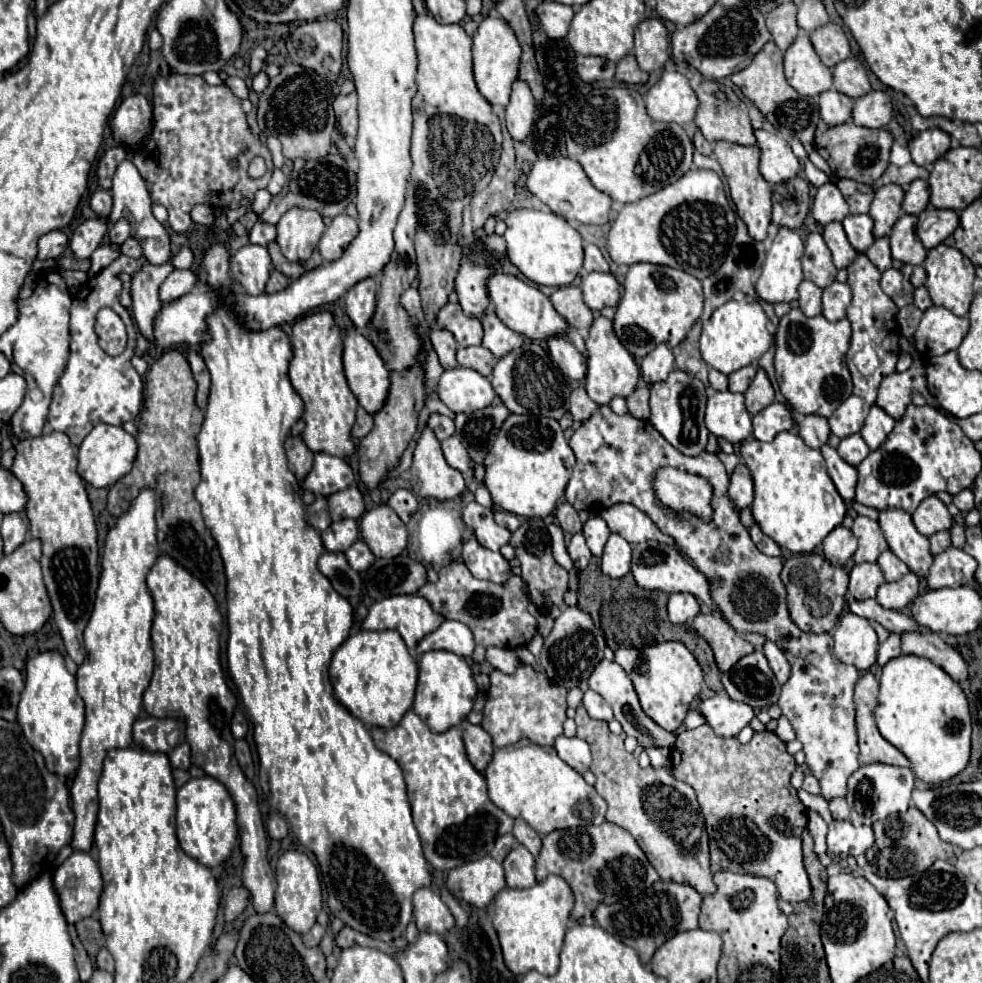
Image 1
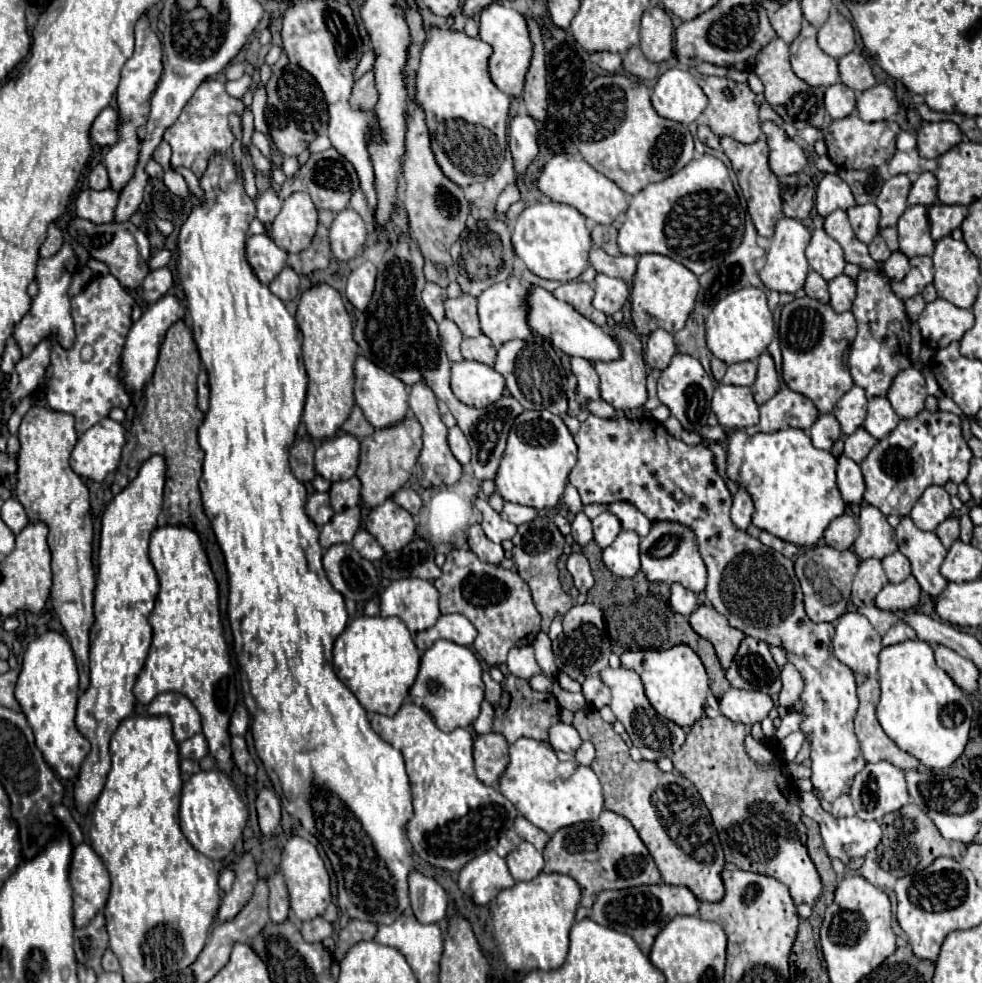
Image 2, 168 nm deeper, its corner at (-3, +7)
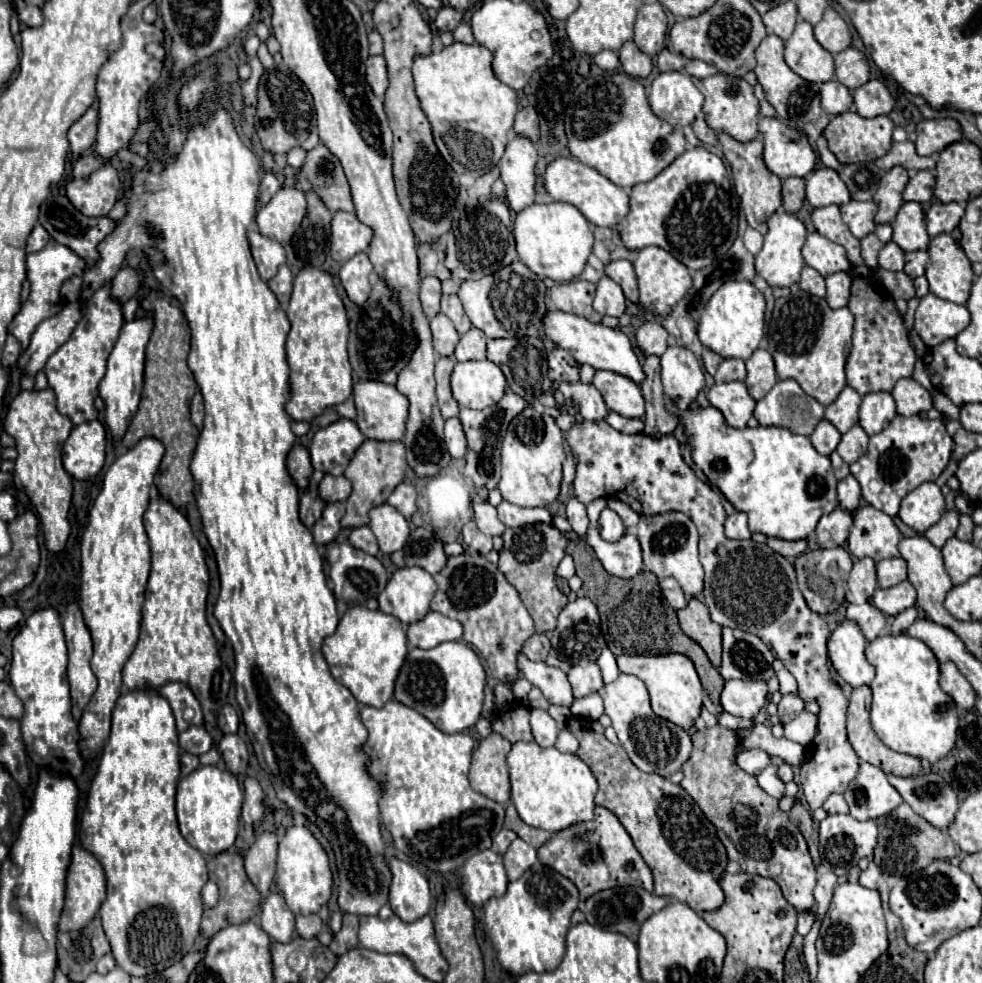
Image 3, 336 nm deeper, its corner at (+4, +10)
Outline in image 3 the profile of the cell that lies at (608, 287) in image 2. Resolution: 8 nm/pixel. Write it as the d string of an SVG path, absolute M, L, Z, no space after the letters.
M602 277L596 283L596 297L594 297L594 309L600 315L614 315L620 317L626 309L624 293L618 283L614 283L610 277Z

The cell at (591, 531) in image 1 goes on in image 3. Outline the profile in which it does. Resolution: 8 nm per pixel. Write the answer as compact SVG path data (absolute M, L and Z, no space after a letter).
M608 507L600 513L598 525L600 525L598 527L600 537L606 539L606 541L618 541L626 533L626 527L622 525L622 519L612 509L608 509Z

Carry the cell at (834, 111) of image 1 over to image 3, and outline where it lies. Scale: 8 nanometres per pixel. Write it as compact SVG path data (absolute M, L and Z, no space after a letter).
M826 81L820 85L820 99L822 99L822 111L828 115L840 115L846 113L852 105L852 95L848 87L844 87L840 81Z

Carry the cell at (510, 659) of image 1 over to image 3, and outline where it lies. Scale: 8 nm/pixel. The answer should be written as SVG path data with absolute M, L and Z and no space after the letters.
M524 653L518 655L516 665L518 665L518 671L532 685L536 685L550 703L564 705L564 707L572 705L572 701L574 701L572 687L570 687L566 673L560 667L546 665L544 661L530 661Z

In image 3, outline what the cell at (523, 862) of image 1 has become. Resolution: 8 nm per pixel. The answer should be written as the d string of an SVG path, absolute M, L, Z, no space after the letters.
M514 839L502 859L508 879L516 881L524 871L528 871L536 863L536 849L522 839Z

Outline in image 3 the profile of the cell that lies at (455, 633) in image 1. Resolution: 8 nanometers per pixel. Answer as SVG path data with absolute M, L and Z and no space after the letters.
M430 611L422 621L412 623L406 631L408 643L420 649L432 649L444 641L460 641L462 625L456 619L450 619L442 613Z

